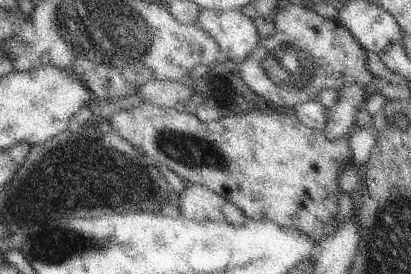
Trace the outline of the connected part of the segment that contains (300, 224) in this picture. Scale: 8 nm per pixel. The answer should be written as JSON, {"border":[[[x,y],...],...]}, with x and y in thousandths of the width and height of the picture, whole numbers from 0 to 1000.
{"border":[[[343,376],[333,394],[309,401],[290,401],[265,442],[258,464],[277,474],[277,482],[299,511],[311,515],[338,555],[363,573],[384,602],[406,606],[421,631],[474,675],[494,675],[526,708],[543,712],[550,726],[567,737],[603,799],[620,807],[657,807],[679,828],[715,836],[718,843],[745,858],[757,880],[764,880],[776,901],[796,869],[800,847],[796,832],[808,825],[810,796],[822,785],[825,715],[832,697],[827,686],[827,642],[832,628],[849,613],[859,584],[859,555],[842,500],[830,507],[800,507],[788,474],[757,471],[740,460],[718,423],[698,423],[698,416],[645,416],[645,409],[606,409],[606,416],[582,416],[582,423],[535,427],[513,449],[489,449],[470,416],[467,401],[433,409],[414,391],[377,391],[365,376]]]}

